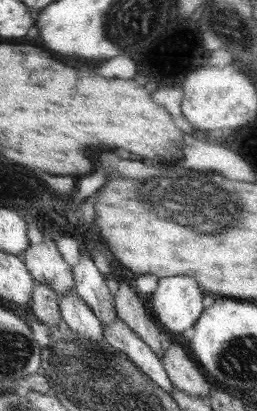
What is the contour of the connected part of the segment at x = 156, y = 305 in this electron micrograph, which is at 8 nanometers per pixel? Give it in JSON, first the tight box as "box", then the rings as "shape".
{"box":[148,276,204,334],"shape":[[[191,276],[159,278],[158,288],[148,298],[148,304],[162,328],[180,334],[194,327],[204,312],[204,293]]]}

